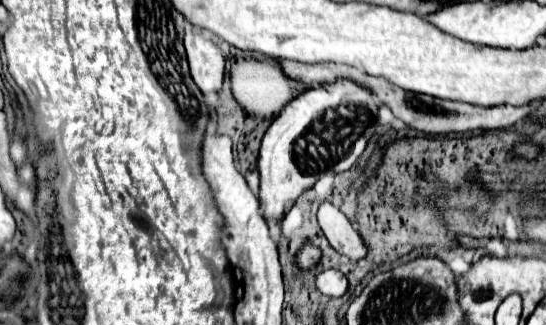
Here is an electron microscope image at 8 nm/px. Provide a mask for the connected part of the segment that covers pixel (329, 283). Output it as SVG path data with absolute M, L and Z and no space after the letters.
M325 269L315 277L315 287L323 295L341 297L347 291L347 277L337 269Z

